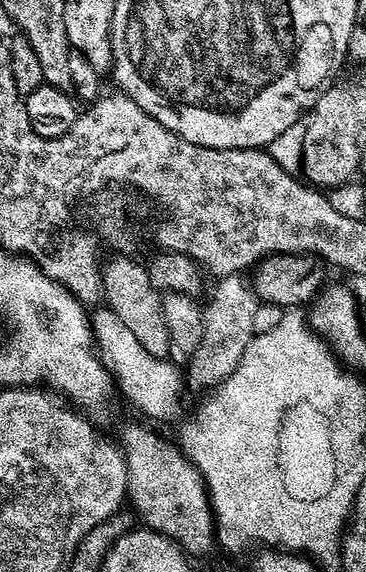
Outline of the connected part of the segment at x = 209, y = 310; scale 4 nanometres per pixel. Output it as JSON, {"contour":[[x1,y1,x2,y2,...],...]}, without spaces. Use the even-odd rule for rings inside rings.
{"contour":[[230,274,226,278,217,279,218,287,214,290,214,295,207,302,204,302,202,315,204,316,204,340,200,340,200,348,195,350,189,359,190,368,186,370,188,382,194,386,210,386,217,388,226,381,228,376,232,376,234,369,240,364,240,356,244,356,244,348,254,339,255,333,252,320,259,305,258,297,254,295,253,285,242,283,242,274]]}

